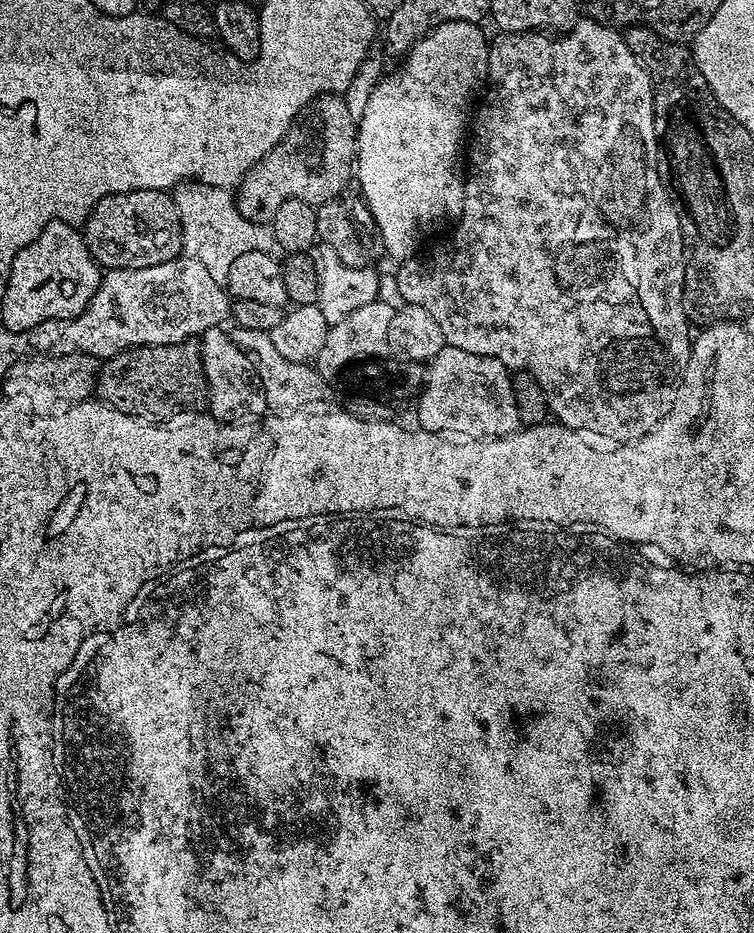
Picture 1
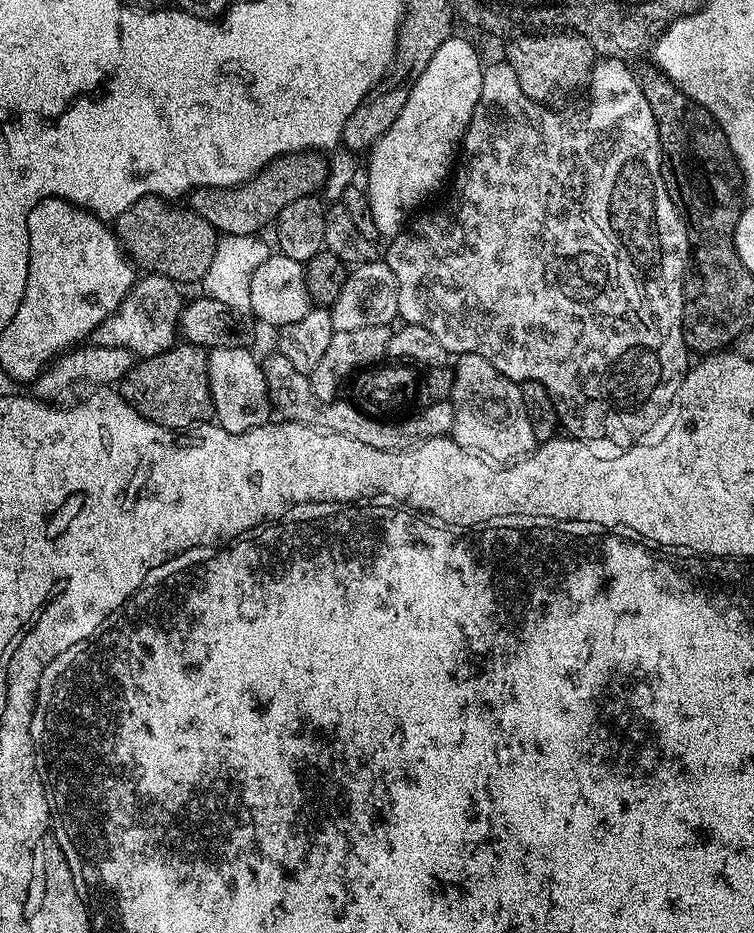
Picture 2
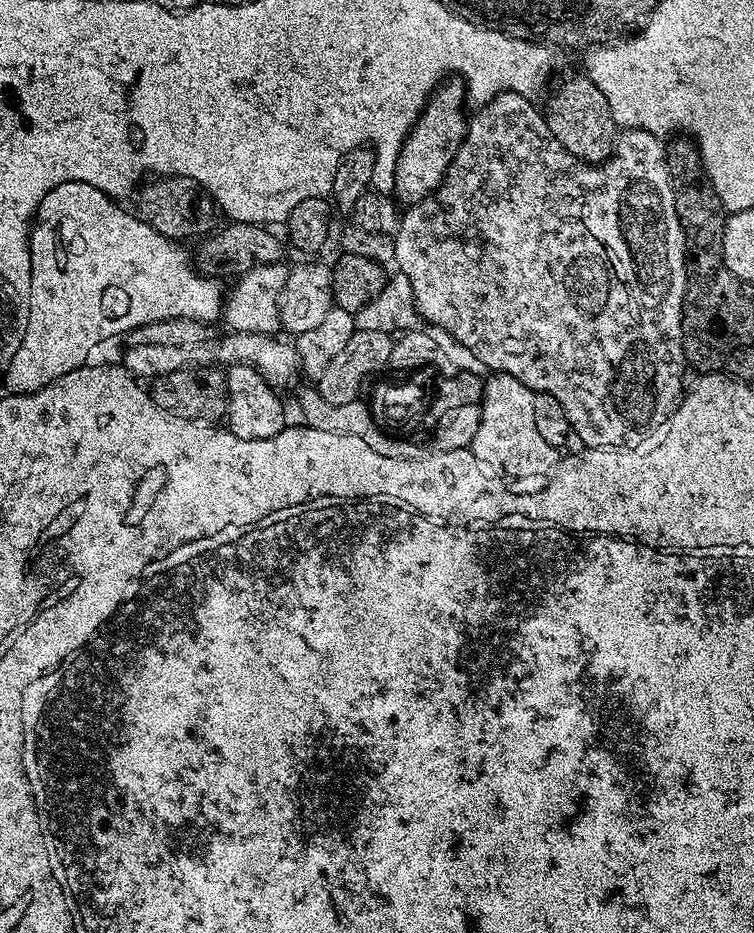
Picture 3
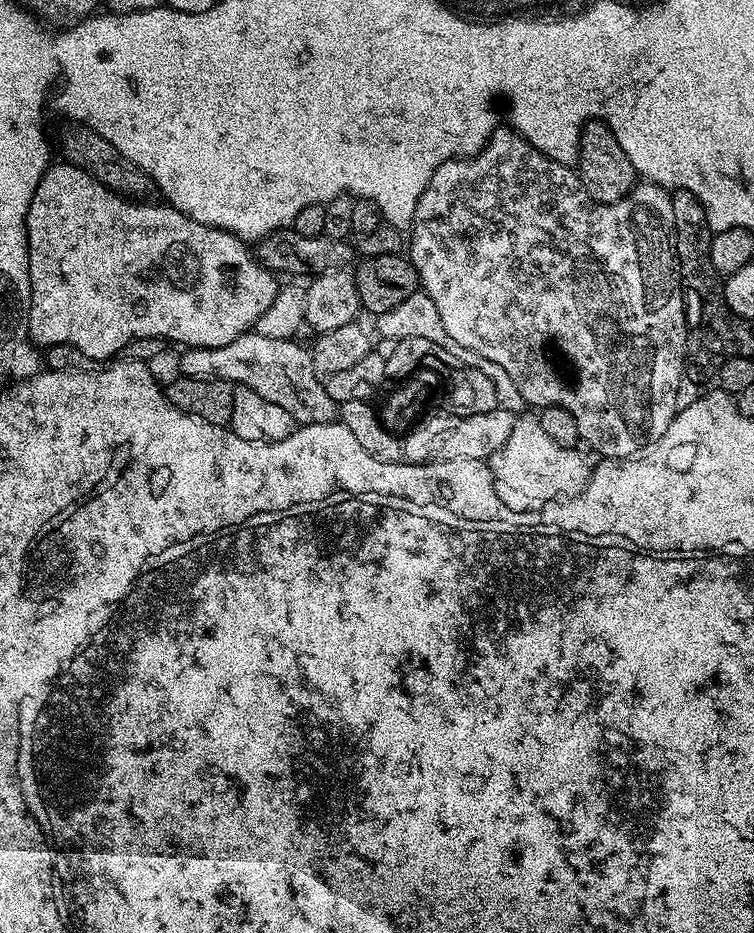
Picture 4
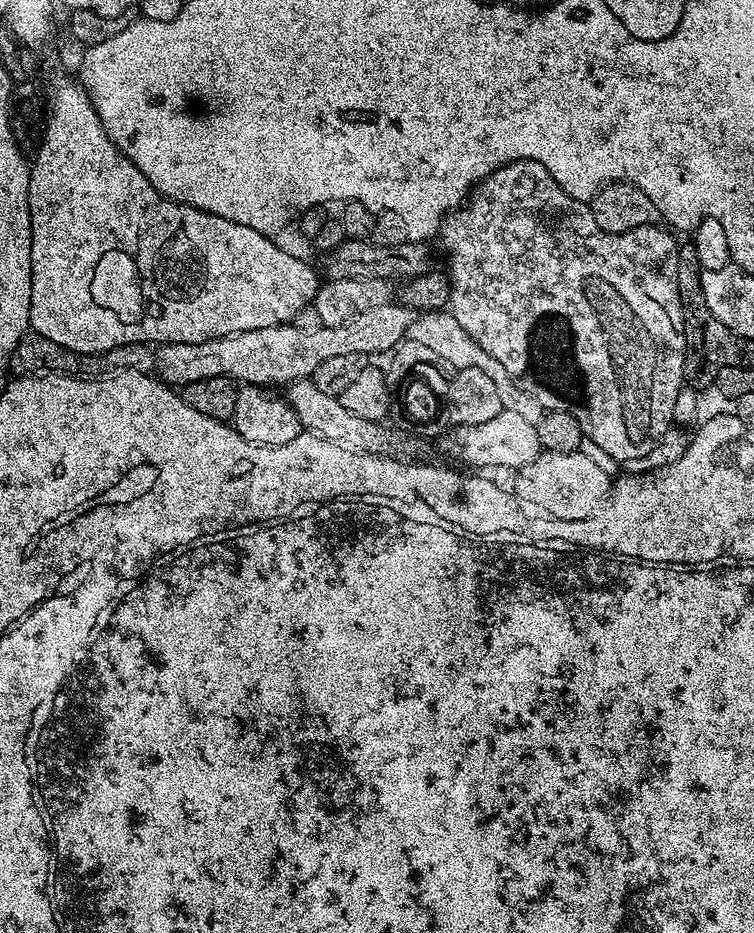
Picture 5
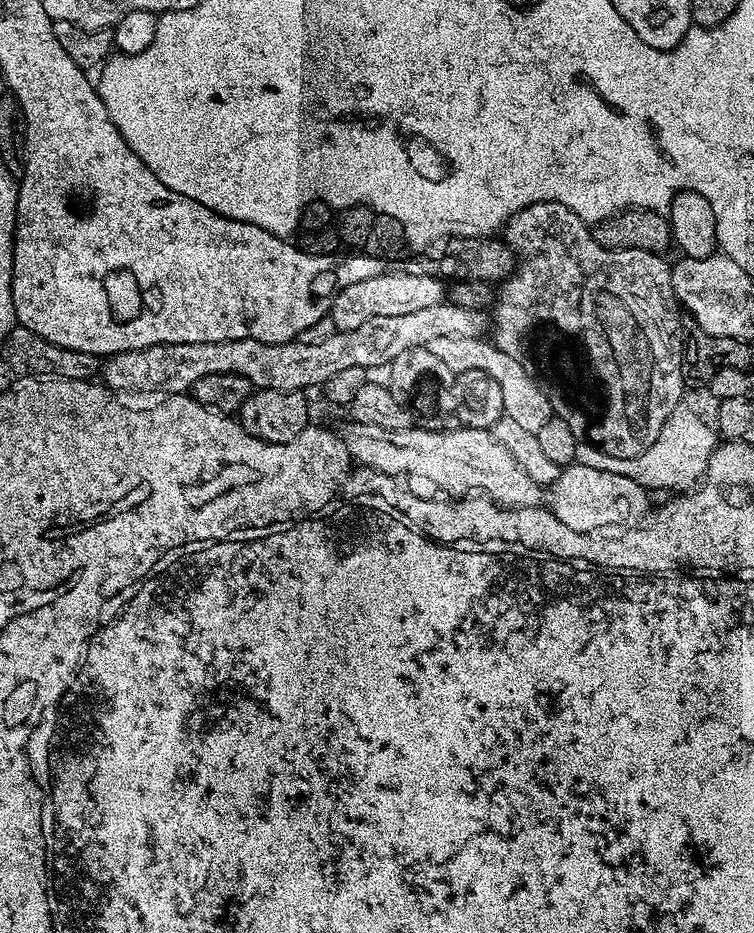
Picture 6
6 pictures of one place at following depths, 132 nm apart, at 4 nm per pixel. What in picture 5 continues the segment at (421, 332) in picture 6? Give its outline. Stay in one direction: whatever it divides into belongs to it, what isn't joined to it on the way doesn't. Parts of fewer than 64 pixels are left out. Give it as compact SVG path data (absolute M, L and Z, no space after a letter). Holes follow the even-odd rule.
M399 302L380 304L368 312L362 312L342 326L315 326L295 328L289 322L278 326L266 326L262 330L242 330L226 334L222 338L210 338L210 342L178 342L161 344L155 349L155 375L169 386L183 386L190 382L202 382L202 378L229 376L241 385L287 386L295 380L311 378L314 370L337 354L358 354L371 358L375 352L391 353L405 339L414 313Z

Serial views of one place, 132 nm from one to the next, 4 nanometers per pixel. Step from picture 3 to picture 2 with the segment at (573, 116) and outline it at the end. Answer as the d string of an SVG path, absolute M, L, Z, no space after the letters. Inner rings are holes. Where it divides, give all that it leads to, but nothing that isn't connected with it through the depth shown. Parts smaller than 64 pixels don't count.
M535 34L520 35L513 35L509 39L513 40L508 44L506 62L512 67L514 74L519 75L518 86L522 86L522 94L539 104L556 106L559 105L559 100L580 92L576 84L584 80L591 60L591 52L584 40L566 36L539 40Z

